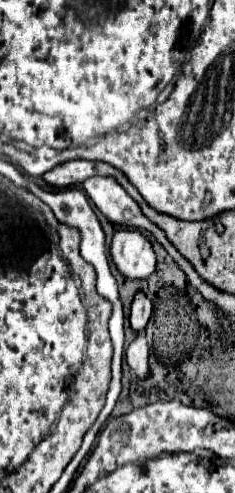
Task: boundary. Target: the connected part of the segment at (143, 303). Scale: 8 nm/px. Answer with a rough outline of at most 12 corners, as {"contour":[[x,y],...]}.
{"contour":[[136,292],[130,326],[144,330],[152,314],[152,302]]}

